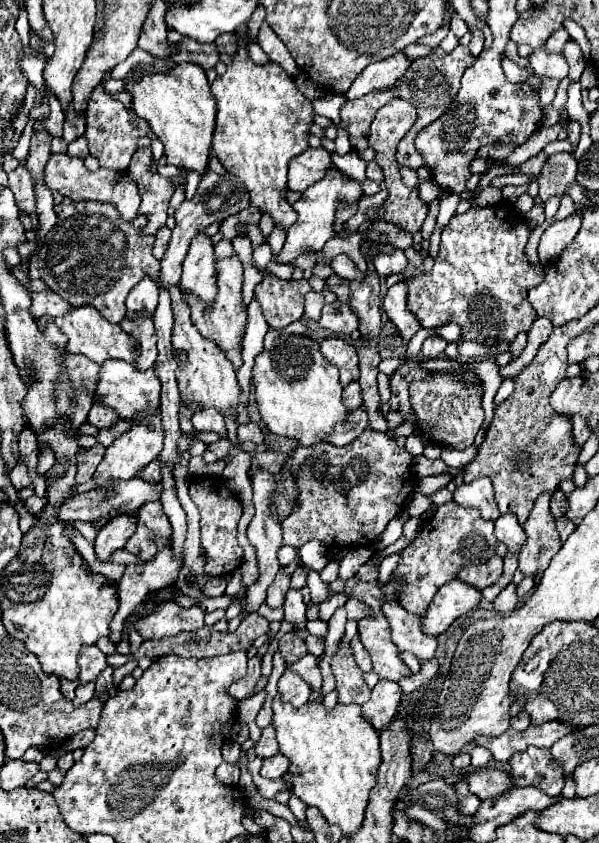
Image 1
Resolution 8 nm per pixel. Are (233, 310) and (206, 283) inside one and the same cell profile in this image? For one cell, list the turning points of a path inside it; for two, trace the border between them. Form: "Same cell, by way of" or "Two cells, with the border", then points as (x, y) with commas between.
Two cells, with the border (182, 290), (195, 293), (202, 301), (212, 302), (213, 298), (216, 298), (217, 295), (215, 266), (217, 259)

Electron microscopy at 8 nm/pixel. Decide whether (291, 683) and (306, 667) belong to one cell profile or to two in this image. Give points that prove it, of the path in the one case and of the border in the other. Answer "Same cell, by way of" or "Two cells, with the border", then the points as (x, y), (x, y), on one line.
Two cells, with the border (287, 668), (297, 673), (306, 683), (309, 683), (313, 692)

